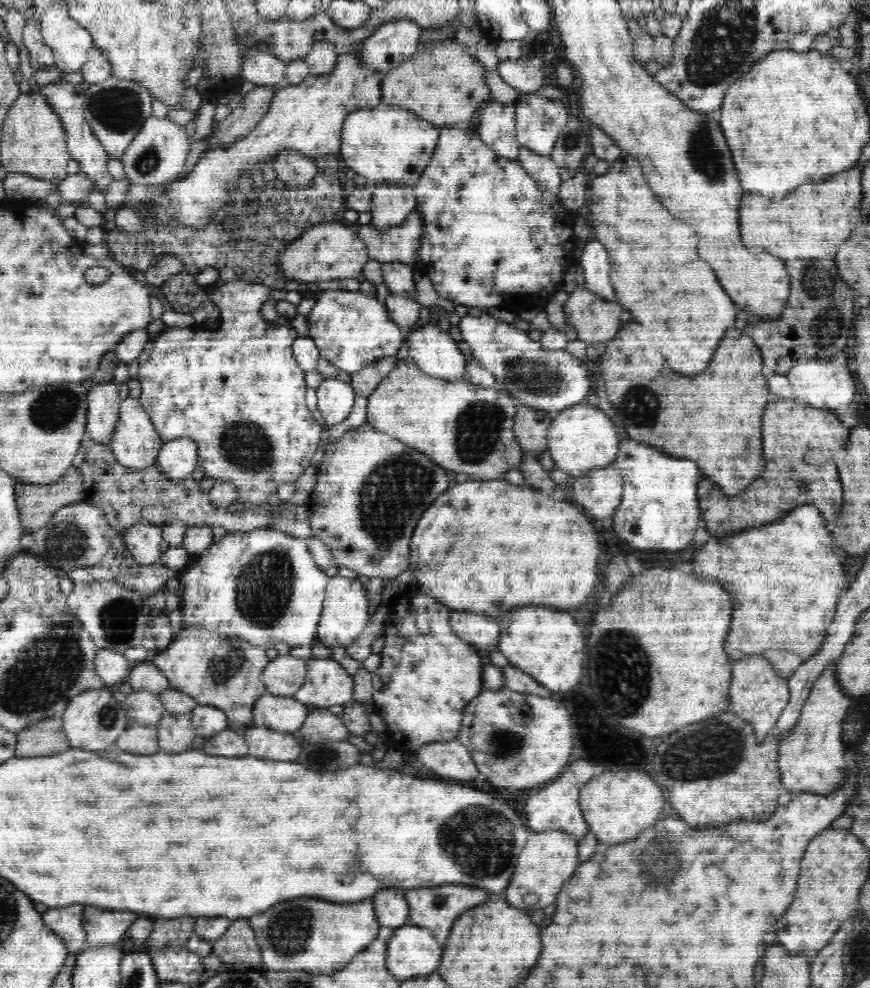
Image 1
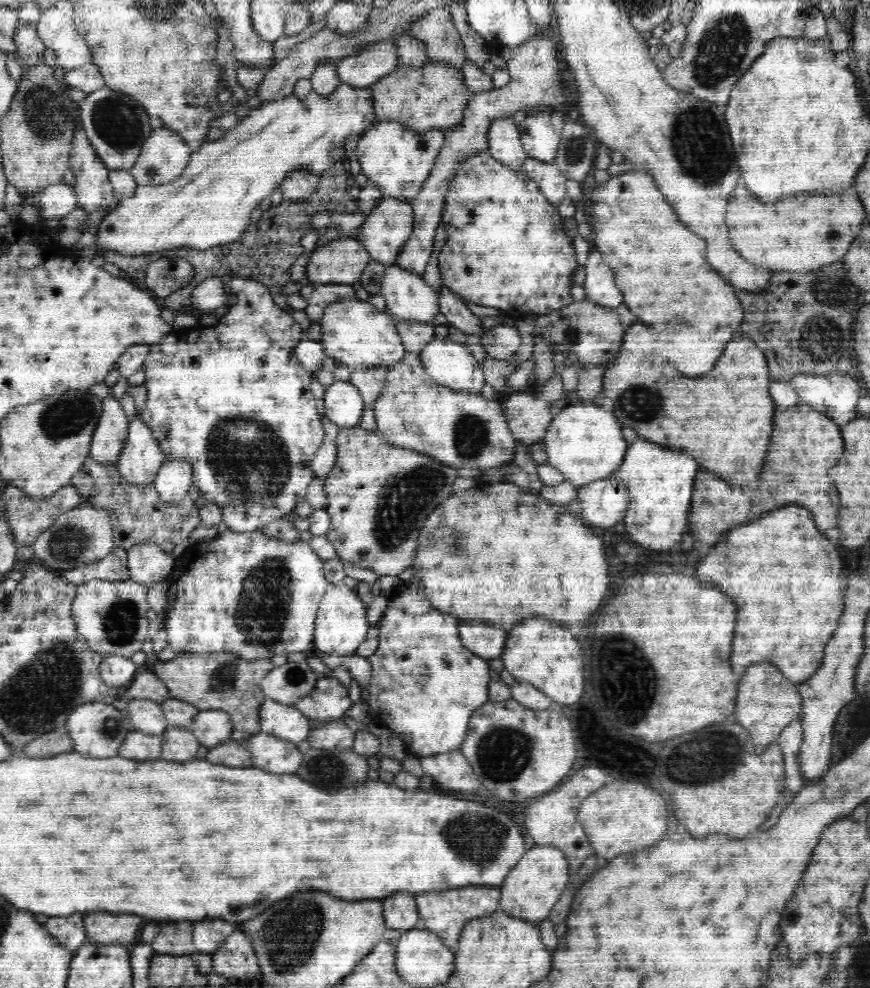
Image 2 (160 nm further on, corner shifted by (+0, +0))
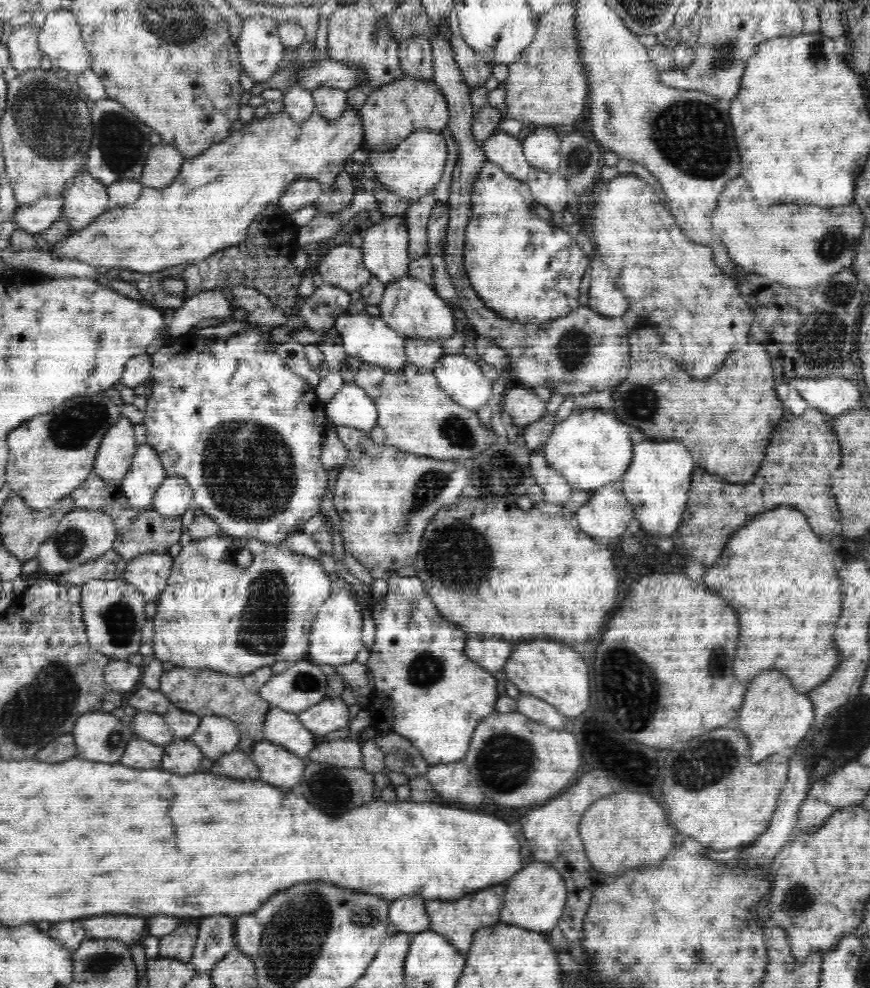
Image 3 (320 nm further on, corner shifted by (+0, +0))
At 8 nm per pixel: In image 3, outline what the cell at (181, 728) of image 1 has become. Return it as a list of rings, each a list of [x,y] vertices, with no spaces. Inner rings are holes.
[[[173,738],[164,747],[162,768],[168,772],[196,772],[205,756],[192,738]]]

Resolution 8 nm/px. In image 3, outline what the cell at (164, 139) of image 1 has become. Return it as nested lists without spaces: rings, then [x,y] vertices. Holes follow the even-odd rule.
[[[164,142],[153,145],[145,157],[140,182],[148,188],[166,188],[179,176],[185,160],[183,153],[175,145]]]

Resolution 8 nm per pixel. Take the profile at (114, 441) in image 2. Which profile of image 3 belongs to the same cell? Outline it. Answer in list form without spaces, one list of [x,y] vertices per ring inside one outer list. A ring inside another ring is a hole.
[[[118,417],[108,429],[108,432],[102,438],[100,449],[97,450],[93,472],[98,473],[108,481],[119,481],[122,483],[124,474],[129,470],[133,454],[137,452],[138,448],[134,436],[134,423],[126,417]]]

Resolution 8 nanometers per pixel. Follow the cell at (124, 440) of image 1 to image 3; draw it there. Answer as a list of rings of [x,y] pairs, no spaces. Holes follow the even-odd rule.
[[[146,443],[138,446],[137,452],[133,454],[129,470],[124,474],[121,487],[132,506],[140,509],[148,509],[149,507],[152,508],[154,494],[156,494],[158,486],[160,486],[166,476],[163,461],[160,460],[156,450]]]

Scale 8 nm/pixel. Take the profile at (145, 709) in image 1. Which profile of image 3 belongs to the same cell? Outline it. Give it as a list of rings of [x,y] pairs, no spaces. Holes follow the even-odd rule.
[[[137,712],[128,722],[134,735],[142,740],[151,741],[152,744],[162,745],[162,747],[173,741],[174,733],[163,715],[155,712]]]

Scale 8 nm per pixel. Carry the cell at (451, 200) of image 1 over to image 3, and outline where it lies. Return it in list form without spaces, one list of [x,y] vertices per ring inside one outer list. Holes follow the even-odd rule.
[[[490,160],[481,162],[473,180],[462,266],[469,286],[487,308],[499,317],[524,325],[558,319],[579,308],[580,280],[588,268],[588,256],[574,242],[568,232],[540,216],[540,201],[532,194],[527,182],[516,180]]]

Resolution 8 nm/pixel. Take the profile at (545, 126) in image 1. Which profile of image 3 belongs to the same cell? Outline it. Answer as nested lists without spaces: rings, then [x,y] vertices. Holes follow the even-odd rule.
[[[556,127],[538,128],[523,141],[523,153],[531,168],[558,173],[561,162],[561,138],[556,136]]]

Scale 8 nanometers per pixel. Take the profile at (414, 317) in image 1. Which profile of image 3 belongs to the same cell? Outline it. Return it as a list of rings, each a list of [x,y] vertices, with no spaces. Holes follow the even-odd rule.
[[[408,338],[404,346],[410,365],[433,373],[438,362],[440,362],[442,356],[445,354],[442,344],[433,340]]]

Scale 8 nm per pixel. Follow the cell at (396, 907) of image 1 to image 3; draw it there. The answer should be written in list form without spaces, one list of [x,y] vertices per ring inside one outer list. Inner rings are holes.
[[[416,895],[393,899],[389,906],[389,920],[398,932],[411,935],[429,930],[430,919],[425,911],[425,901]]]

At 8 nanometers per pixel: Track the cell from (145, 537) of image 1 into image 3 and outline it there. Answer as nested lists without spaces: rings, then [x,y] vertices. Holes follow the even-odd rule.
[[[140,553],[127,561],[123,579],[140,590],[146,604],[157,602],[168,585],[173,560],[169,553]]]

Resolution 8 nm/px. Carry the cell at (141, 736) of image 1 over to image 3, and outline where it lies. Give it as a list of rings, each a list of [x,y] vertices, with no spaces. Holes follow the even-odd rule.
[[[134,736],[128,741],[120,762],[132,764],[132,768],[158,768],[162,764],[163,756],[162,745],[152,744],[151,741]]]

